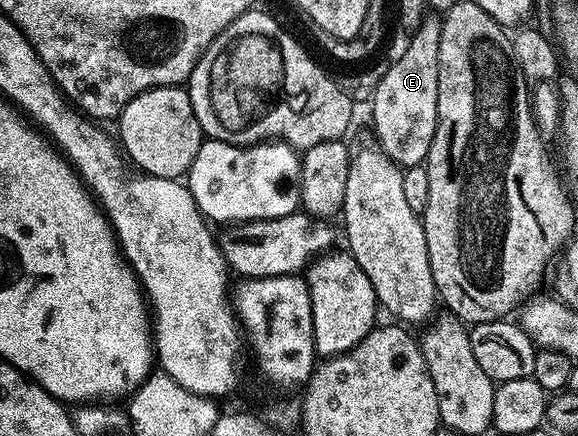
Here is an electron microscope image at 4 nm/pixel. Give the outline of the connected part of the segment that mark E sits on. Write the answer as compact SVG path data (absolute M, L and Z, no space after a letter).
M425 20L413 32L409 39L409 46L400 49L400 58L393 60L389 71L378 83L370 100L372 107L372 125L376 128L375 144L381 153L395 165L407 167L410 165L424 165L430 143L434 139L436 120L438 119L438 47L440 46L440 21Z

